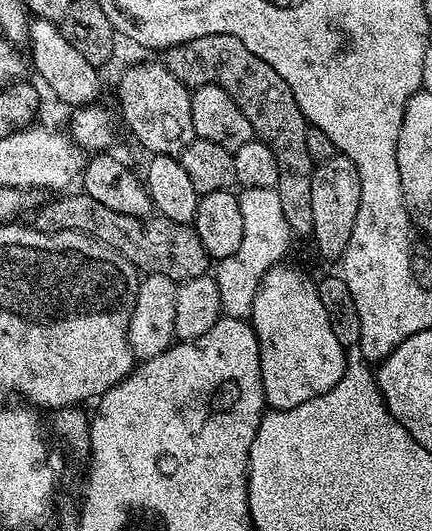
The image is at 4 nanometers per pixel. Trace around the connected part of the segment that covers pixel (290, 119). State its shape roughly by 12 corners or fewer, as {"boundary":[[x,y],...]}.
{"boundary":[[239,37],[164,52],[185,87],[215,85],[279,161],[294,236],[312,236],[305,115]]}

